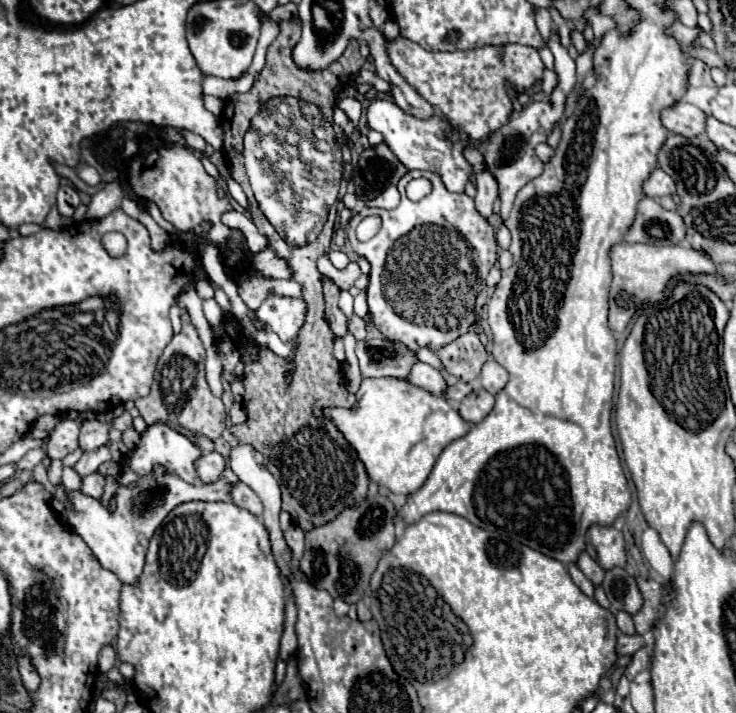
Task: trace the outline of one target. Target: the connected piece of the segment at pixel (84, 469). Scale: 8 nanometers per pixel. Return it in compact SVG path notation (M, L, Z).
M102 446L102 448L98 448L98 450L84 452L84 454L82 454L82 458L76 462L74 470L78 472L78 476L80 476L80 478L84 478L84 474L88 476L88 474L98 472L100 464L104 464L104 462L108 462L108 460L112 460L110 450L108 450L108 446Z

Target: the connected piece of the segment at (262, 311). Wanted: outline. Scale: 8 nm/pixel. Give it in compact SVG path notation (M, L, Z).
M268 296L268 300L256 310L256 318L272 328L282 342L296 338L300 324L304 322L306 304L302 298L278 298Z

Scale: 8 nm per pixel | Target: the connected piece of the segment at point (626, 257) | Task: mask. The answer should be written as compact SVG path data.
M620 242L610 248L610 266L612 266L612 284L610 284L610 312L608 312L608 326L612 332L624 332L630 318L634 316L636 308L650 300L656 302L662 298L662 290L666 282L678 272L716 272L716 264L688 246L652 246L652 244L628 244Z

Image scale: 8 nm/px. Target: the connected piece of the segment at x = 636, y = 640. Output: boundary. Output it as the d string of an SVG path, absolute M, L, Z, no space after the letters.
M618 630L616 636L618 636L618 644L616 644L616 654L618 654L618 656L632 656L632 654L634 654L638 648L642 648L642 644L644 644L644 638L638 636L638 634L628 636L628 634L622 634L622 632Z

